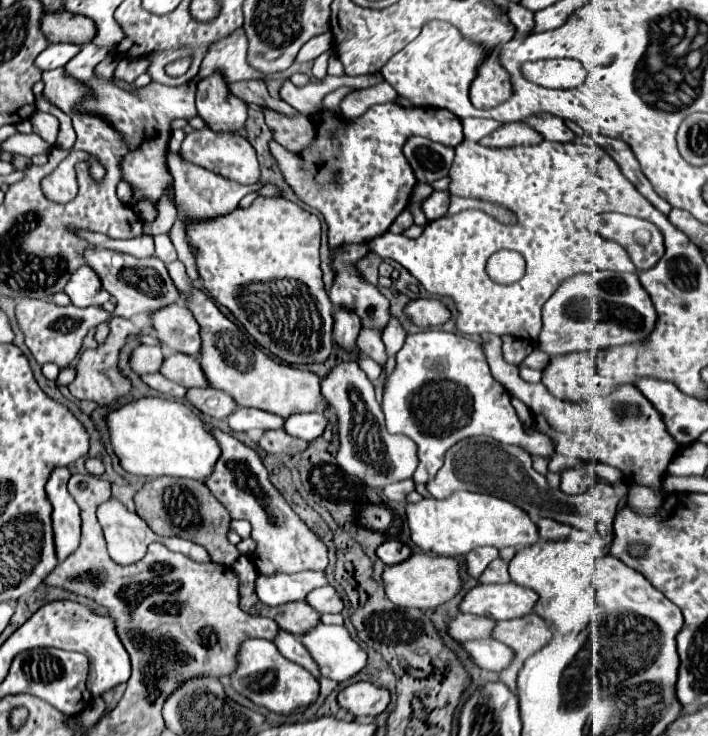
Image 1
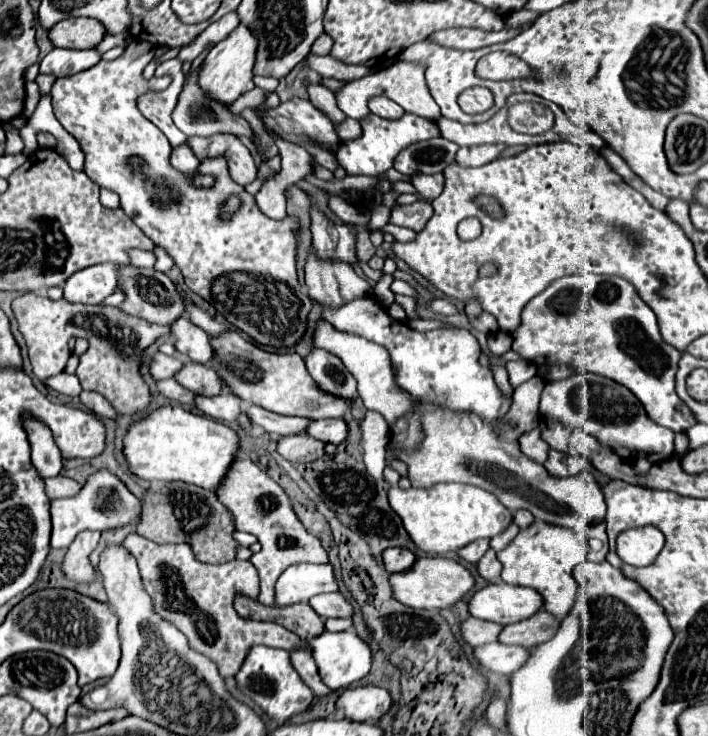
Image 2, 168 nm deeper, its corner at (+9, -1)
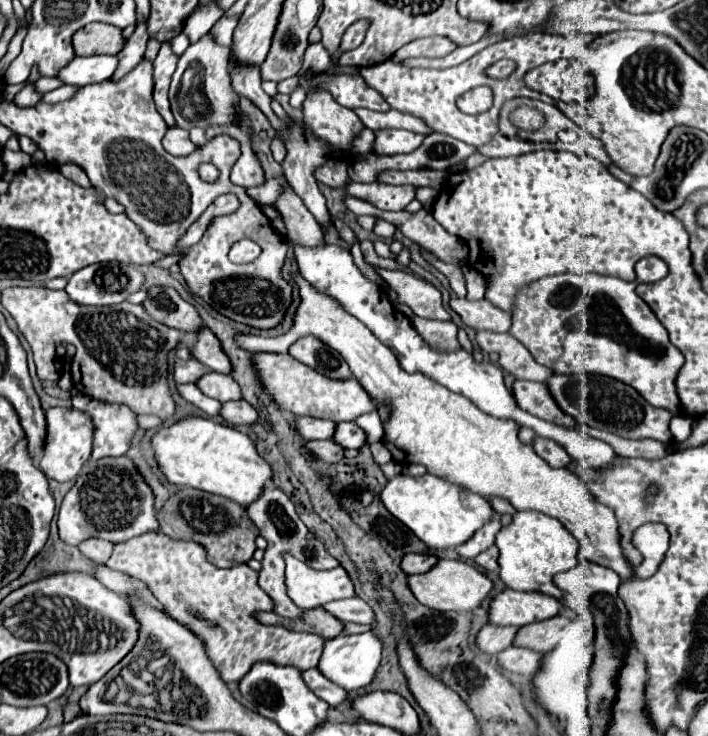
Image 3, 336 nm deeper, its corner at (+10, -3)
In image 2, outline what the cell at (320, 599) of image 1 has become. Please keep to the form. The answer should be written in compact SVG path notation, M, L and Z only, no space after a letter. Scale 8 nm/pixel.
M341 592L319 594L309 600L309 606L321 618L351 618L353 616L353 606L345 600L345 596Z

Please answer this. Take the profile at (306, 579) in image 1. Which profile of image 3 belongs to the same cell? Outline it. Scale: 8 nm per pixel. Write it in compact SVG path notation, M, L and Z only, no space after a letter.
M286 554L284 558L286 592L298 608L310 610L332 600L356 596L354 584L342 566L334 570L314 570L304 562L292 558L290 554Z

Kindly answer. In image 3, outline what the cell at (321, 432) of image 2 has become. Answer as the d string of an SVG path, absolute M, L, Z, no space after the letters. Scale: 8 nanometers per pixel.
M338 422L338 432L334 432L332 440L342 444L342 448L360 448L366 444L366 434L354 422Z

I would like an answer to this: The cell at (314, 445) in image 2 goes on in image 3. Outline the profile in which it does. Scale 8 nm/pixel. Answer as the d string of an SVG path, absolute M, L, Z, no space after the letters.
M310 440L306 442L306 448L322 460L322 464L334 464L342 458L342 446L338 446L334 440Z

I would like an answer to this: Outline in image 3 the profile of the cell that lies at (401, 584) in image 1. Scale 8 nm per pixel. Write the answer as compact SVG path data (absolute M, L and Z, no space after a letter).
M438 560L436 566L430 568L428 572L408 576L408 584L410 584L410 590L414 592L414 596L420 600L420 604L424 604L432 610L440 610L440 612L446 612L446 610L456 610L456 612L474 610L476 606L482 604L482 600L492 590L490 578L484 572L480 572L478 568L464 562L464 560Z

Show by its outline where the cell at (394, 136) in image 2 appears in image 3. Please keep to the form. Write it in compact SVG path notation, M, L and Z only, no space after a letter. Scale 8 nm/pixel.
M386 128L386 130L376 130L376 140L372 146L374 154L386 156L386 154L408 154L416 150L424 136L414 134L410 130L396 130L396 128Z

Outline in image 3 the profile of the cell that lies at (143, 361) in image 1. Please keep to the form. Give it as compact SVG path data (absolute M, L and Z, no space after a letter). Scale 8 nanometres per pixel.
M176 360L174 362L174 382L184 384L184 382L196 382L204 374L204 366L198 364L198 360Z

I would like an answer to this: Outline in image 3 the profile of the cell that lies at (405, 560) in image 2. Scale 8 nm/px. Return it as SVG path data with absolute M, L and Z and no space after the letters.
M406 554L402 558L402 562L400 562L400 568L410 576L410 574L418 574L418 572L430 570L436 562L438 562L438 558L430 556L430 554Z

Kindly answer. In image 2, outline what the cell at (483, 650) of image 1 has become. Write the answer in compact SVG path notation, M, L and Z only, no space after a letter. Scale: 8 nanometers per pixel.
M491 642L475 648L475 658L481 662L481 666L485 666L491 672L507 676L517 672L527 662L529 656L531 656L529 650L521 646L507 646L501 642Z

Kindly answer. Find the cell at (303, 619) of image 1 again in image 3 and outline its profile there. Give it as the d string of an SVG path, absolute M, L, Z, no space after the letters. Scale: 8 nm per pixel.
M316 608L316 610L302 612L300 630L302 632L316 632L324 640L328 640L328 638L334 638L342 632L342 622L336 620L334 616L330 616L324 608Z

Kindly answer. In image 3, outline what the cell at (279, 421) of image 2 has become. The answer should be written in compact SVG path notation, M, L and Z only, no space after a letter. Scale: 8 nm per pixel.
M298 416L294 418L294 432L302 440L314 440L314 438L330 438L334 434L336 422L332 420L320 420L310 416Z

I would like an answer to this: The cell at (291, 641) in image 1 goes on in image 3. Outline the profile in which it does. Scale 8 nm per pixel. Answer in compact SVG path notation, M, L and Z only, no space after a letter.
M310 668L310 670L302 672L302 678L304 678L306 686L308 686L318 698L322 698L324 702L328 702L330 706L338 706L338 704L346 698L346 694L348 694L344 688L340 688L340 686L336 686L334 682L330 682L328 678L324 678L324 676L318 672L318 668Z

